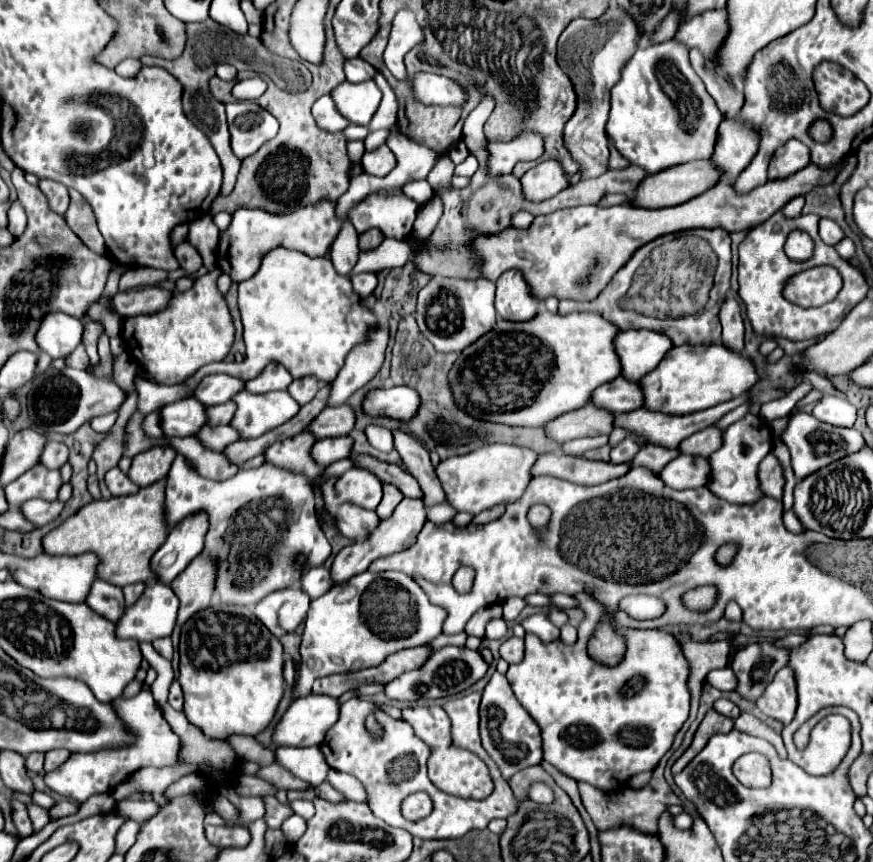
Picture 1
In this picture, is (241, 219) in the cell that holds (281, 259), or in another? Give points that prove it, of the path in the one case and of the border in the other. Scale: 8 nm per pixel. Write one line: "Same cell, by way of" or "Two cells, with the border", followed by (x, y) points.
Two cells, with the border (239, 283), (249, 280), (254, 276), (260, 269), (264, 256), (274, 248), (292, 249), (303, 252), (311, 257), (328, 256)

